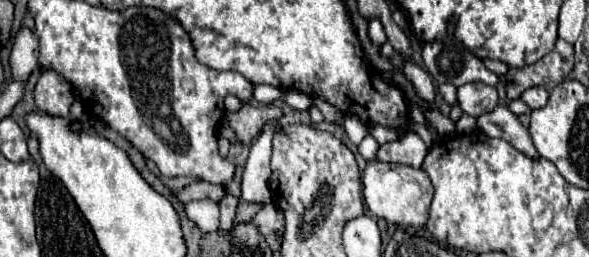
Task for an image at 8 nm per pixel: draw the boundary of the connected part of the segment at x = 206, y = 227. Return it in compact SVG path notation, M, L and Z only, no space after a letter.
M198 200L198 202L188 202L186 204L186 214L192 222L198 224L202 232L212 232L218 230L218 218L220 210L218 204L212 200Z

